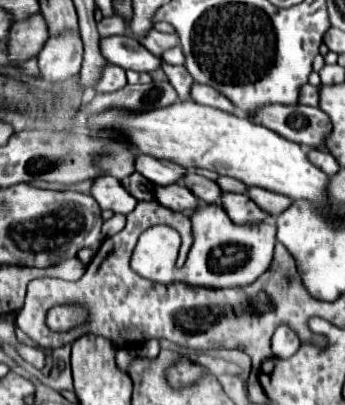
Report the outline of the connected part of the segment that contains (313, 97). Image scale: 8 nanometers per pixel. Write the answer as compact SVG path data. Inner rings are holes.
M303 84L301 92L299 92L299 102L307 104L307 106L317 106L319 104L319 88L315 88L311 84Z

